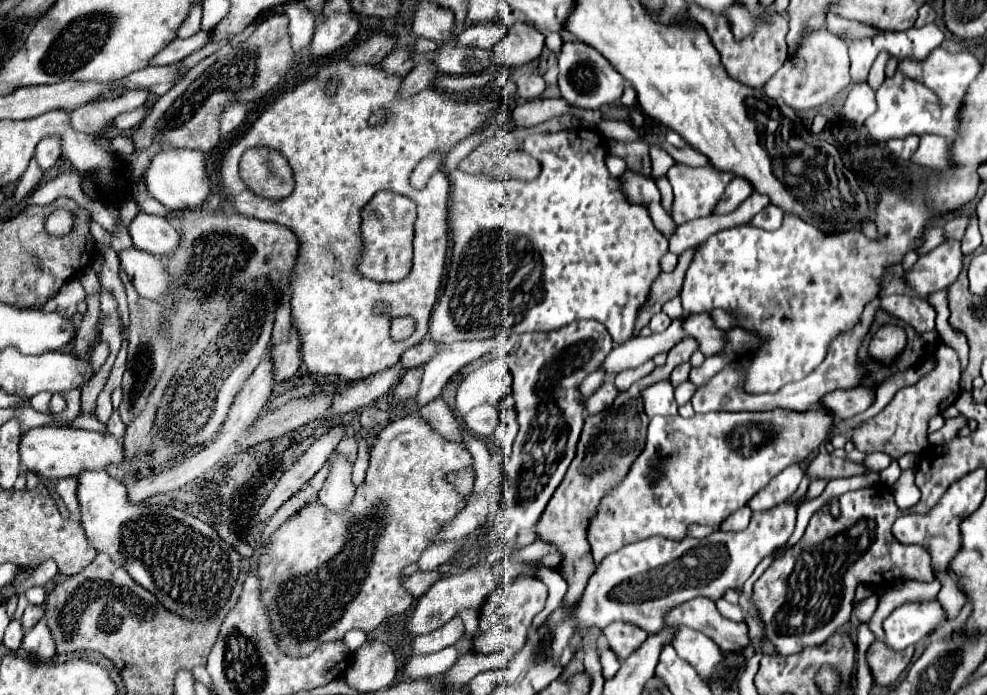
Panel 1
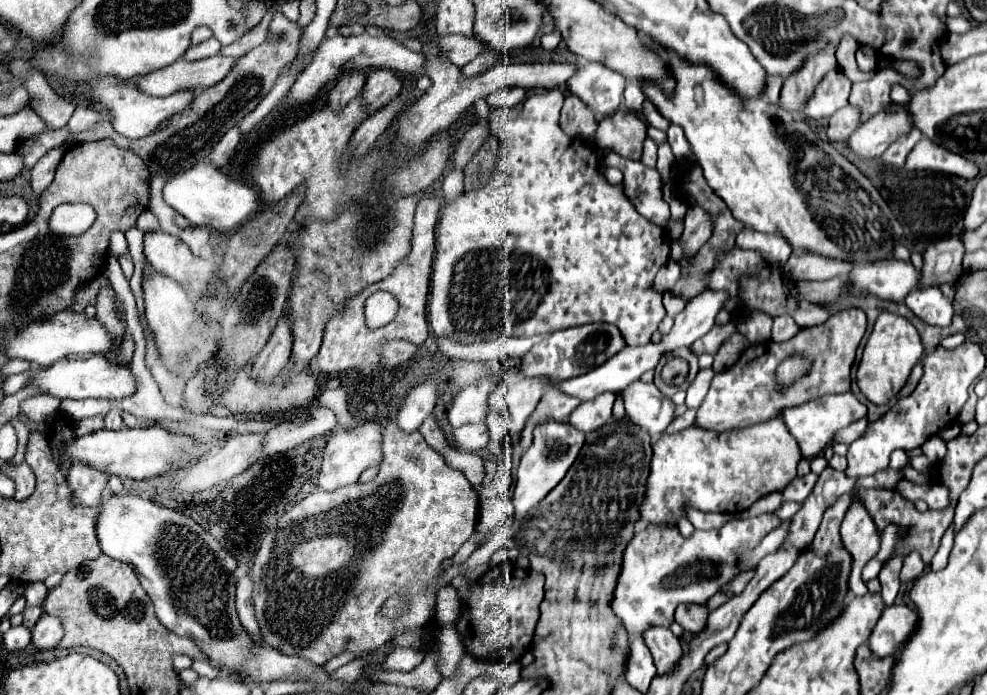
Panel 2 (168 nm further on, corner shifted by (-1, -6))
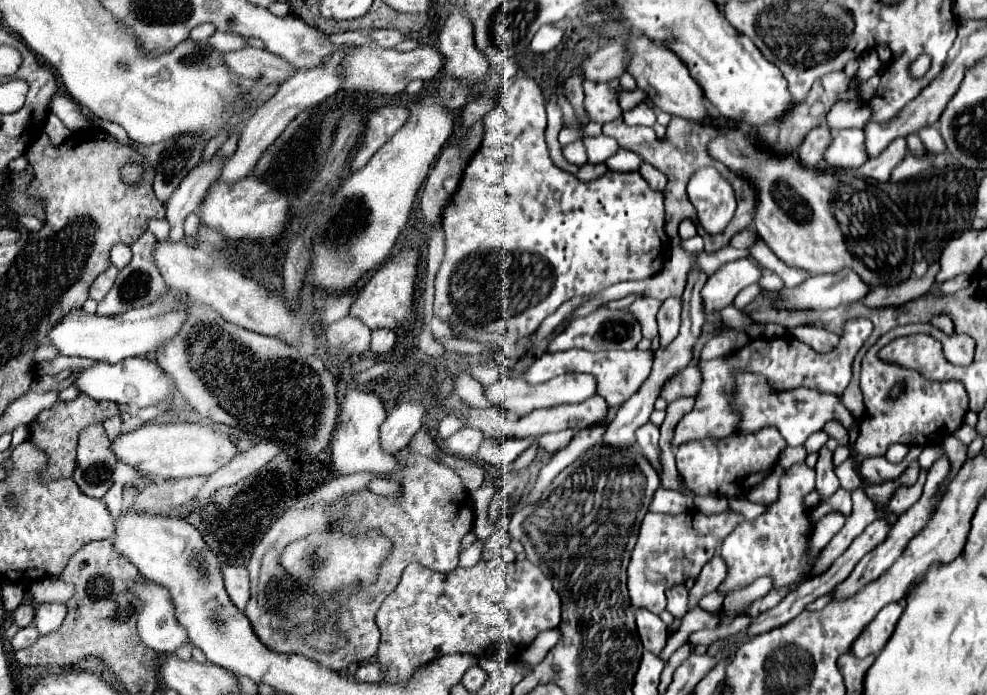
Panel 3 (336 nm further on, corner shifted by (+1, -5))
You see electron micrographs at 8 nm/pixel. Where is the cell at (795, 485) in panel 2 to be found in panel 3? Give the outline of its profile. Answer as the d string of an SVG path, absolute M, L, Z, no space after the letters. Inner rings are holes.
M776 466L770 476L760 484L756 486L754 490L748 492L748 500L750 502L758 502L758 504L772 504L774 500L778 500L778 494L780 494L780 480L784 476L784 468L782 466Z

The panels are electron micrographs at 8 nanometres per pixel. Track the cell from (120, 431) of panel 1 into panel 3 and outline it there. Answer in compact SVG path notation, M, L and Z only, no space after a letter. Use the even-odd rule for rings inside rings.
M112 416L112 418L108 418L106 422L104 422L104 428L106 428L106 436L110 438L110 440L114 440L118 434L120 434L120 416Z

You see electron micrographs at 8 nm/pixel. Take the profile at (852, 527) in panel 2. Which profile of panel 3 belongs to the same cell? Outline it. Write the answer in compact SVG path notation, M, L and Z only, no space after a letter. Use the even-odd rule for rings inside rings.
M910 448L906 458L898 464L892 464L886 458L870 458L868 462L862 464L862 470L860 470L864 476L862 488L866 488L866 484L882 484L886 480L896 480L912 462L918 460L920 452L922 448Z

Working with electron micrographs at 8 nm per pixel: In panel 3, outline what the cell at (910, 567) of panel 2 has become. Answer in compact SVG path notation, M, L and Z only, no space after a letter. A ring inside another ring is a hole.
M950 436L944 444L942 444L942 448L944 448L944 454L948 456L948 460L950 460L950 478L948 478L948 482L946 484L950 484L952 482L952 478L958 474L958 470L962 468L962 464L966 462L966 446L958 446L958 442L954 442L954 438Z

